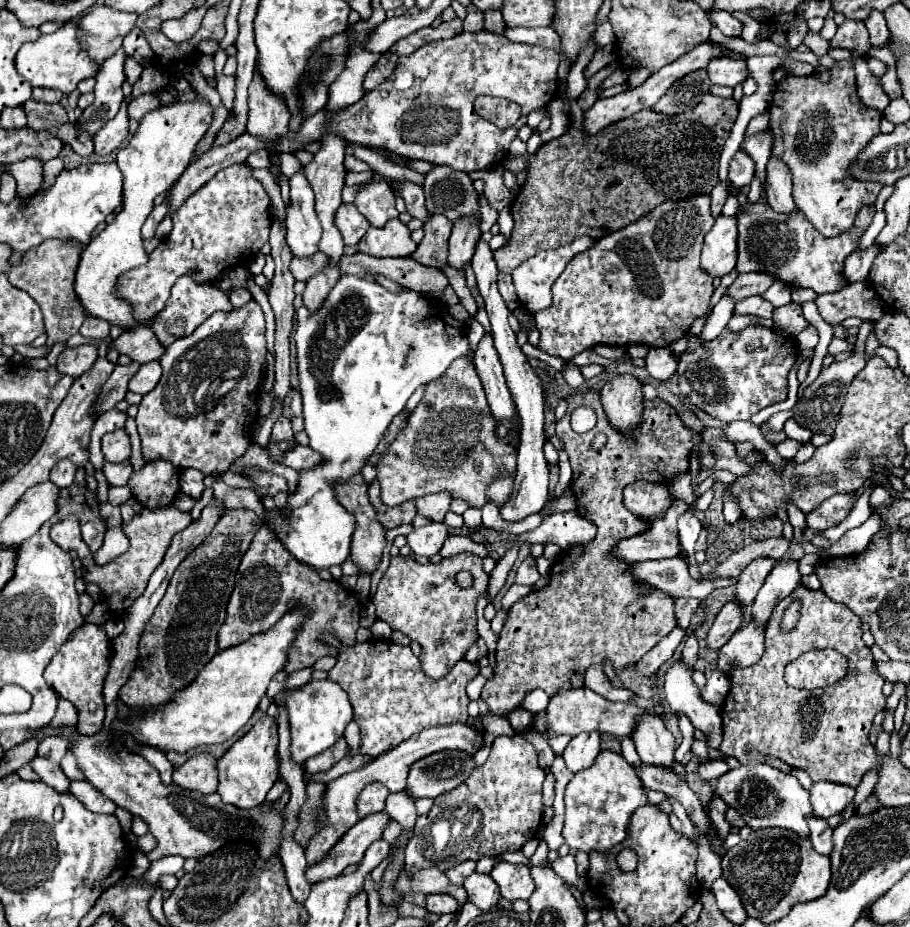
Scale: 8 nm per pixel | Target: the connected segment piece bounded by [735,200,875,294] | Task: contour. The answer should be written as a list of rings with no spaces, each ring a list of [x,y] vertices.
[[[763,200],[757,204],[743,204],[735,216],[739,230],[737,272],[765,272],[787,286],[811,288],[817,294],[837,292],[849,284],[841,276],[841,268],[845,258],[857,250],[859,238],[869,228],[873,214],[875,206],[861,208],[849,230],[845,230],[841,236],[827,238],[817,228],[813,228],[813,224],[809,224],[801,210],[793,210],[789,216],[781,216],[773,212],[773,208],[769,208],[769,204]]]

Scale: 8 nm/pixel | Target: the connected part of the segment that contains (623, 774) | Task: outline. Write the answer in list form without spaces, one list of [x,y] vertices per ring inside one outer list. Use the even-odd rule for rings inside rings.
[[[603,750],[595,764],[583,772],[577,772],[565,790],[565,828],[563,838],[571,850],[609,850],[625,840],[631,814],[647,804],[647,796],[641,790],[641,780],[631,764],[621,754]]]

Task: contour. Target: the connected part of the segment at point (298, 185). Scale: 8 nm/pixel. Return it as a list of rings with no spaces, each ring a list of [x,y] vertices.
[[[299,170],[289,178],[291,200],[287,206],[287,244],[297,258],[307,258],[315,254],[321,238],[321,224],[315,214],[315,196]]]

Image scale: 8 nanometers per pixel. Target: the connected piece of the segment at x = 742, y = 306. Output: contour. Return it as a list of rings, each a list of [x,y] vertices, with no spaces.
[[[751,296],[751,298],[745,298],[735,304],[733,316],[739,316],[739,314],[753,314],[759,318],[771,318],[773,306],[769,302],[765,302],[761,296]]]

